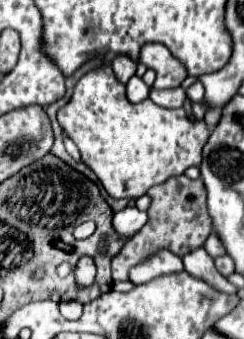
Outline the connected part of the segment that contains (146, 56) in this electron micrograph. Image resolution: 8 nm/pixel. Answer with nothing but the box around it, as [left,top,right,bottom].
[139,43,187,89]

